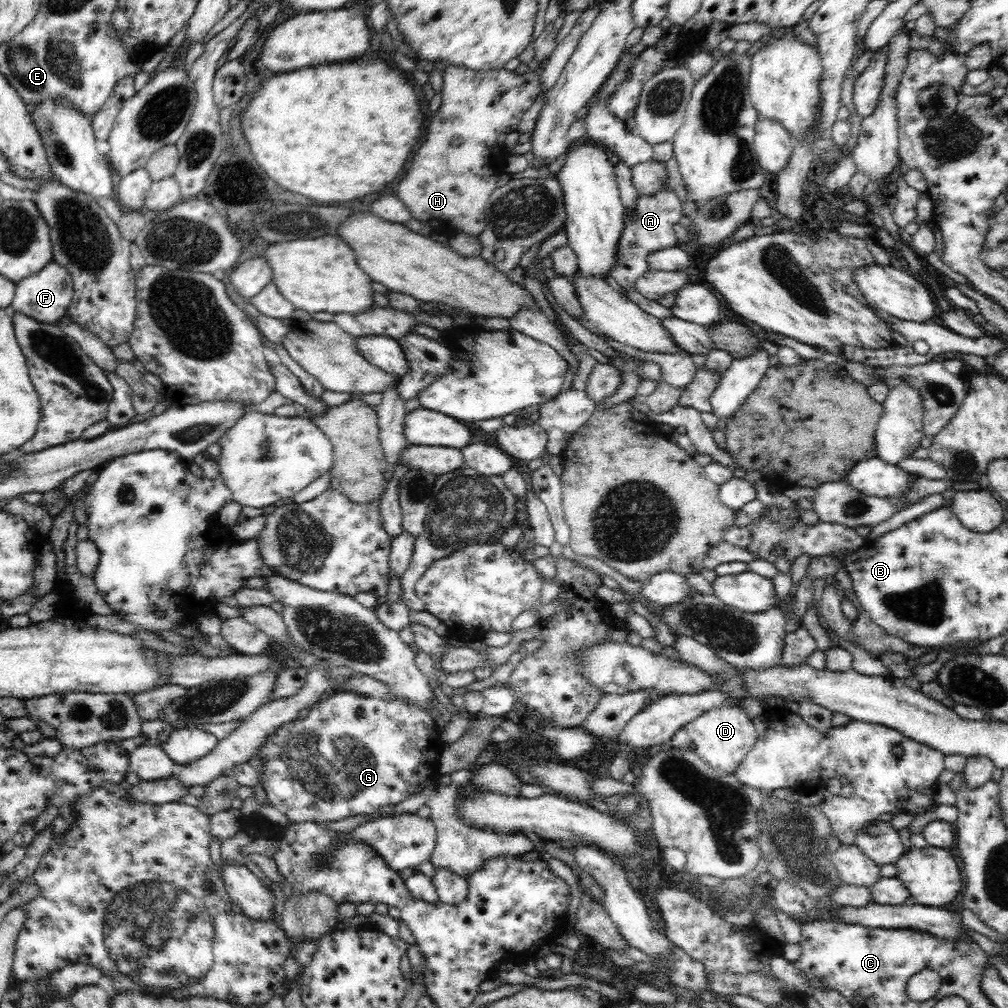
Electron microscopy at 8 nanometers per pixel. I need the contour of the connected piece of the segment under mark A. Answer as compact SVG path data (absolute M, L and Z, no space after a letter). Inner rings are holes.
M660 188L650 196L638 194L634 208L623 208L622 232L610 274L622 288L634 289L636 279L649 270L650 254L678 244L674 224L678 224L682 216L682 202L672 188Z

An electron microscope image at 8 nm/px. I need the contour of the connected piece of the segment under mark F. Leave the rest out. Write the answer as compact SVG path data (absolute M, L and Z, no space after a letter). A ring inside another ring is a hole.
M51 261L42 268L42 271L15 283L11 304L15 312L21 312L38 322L55 324L58 318L64 316L64 310L68 310L72 297L73 276L66 271L66 268Z

